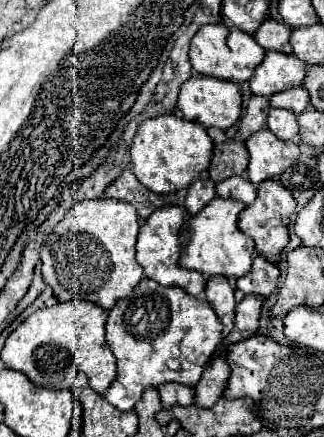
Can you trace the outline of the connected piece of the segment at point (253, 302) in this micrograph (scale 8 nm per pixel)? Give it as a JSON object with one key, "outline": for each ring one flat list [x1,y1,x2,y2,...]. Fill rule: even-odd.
{"outline":[[245,295,235,309,235,329,223,339,221,347,229,347,233,343,239,343,243,339,249,339,259,329,259,313,261,313,261,295]]}

